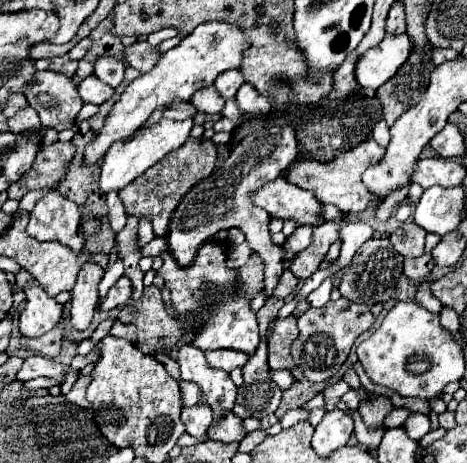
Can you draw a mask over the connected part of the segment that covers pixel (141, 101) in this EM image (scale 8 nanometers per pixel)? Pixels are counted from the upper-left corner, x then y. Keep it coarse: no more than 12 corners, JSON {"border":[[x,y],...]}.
{"border":[[198,25],[126,85],[86,145],[96,165],[158,107],[190,101],[248,47],[236,25]]}

